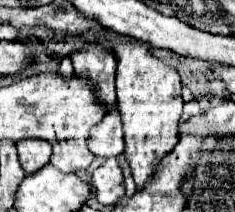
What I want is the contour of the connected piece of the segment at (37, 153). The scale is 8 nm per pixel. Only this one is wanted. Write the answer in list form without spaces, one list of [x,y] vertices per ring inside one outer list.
[[[40,139],[24,141],[24,143],[18,143],[18,155],[20,155],[20,165],[24,173],[32,175],[50,163],[52,145]]]

